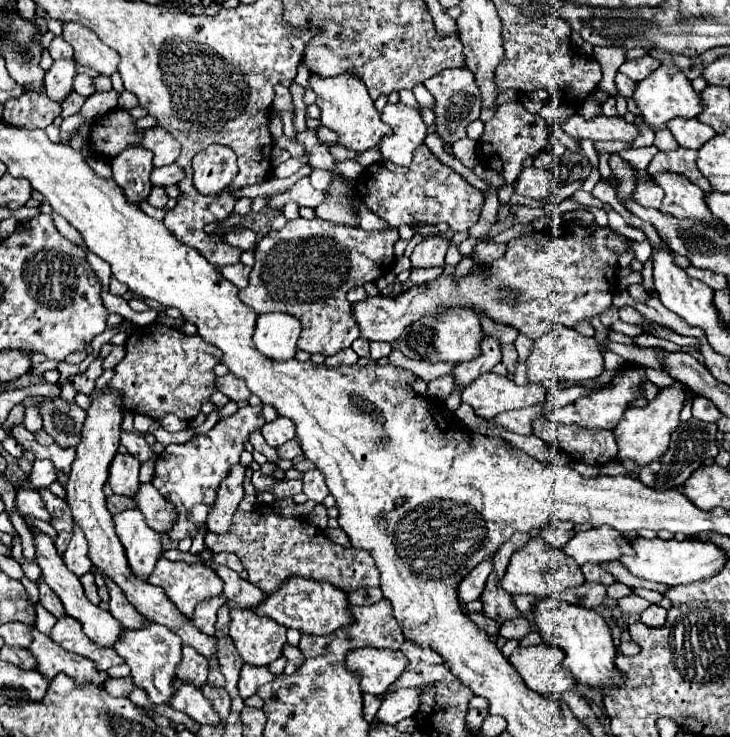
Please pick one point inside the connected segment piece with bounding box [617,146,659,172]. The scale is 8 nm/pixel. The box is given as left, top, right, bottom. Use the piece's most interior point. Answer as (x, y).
(639, 158)

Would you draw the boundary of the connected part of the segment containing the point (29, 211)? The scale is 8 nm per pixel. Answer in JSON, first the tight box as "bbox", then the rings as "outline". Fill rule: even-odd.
{"bbox":[11,206,41,222],"outline":[[[23,206],[17,210],[11,210],[11,216],[14,216],[19,222],[34,218],[38,216],[40,213],[41,212],[40,212],[39,207],[30,208],[30,207]]]}

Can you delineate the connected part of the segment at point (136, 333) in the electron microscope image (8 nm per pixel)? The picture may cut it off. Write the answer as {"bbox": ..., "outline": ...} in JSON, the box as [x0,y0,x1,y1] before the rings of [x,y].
{"bbox":[109,322,223,420],"outline":[[[153,322],[133,330],[125,350],[127,354],[115,366],[115,376],[109,386],[123,390],[123,404],[133,414],[145,414],[155,420],[165,414],[175,414],[181,420],[193,420],[201,404],[209,402],[209,396],[215,392],[213,368],[221,362],[223,352],[197,334],[187,336],[177,328]]]}

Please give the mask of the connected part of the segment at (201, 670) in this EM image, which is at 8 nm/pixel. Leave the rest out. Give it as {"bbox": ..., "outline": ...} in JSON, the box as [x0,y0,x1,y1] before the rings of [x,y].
{"bbox":[177,646,209,688],"outline":[[[183,646],[183,658],[177,666],[177,678],[183,680],[185,684],[193,684],[201,688],[207,682],[207,672],[209,672],[209,662],[205,656],[195,652],[191,646]]]}

